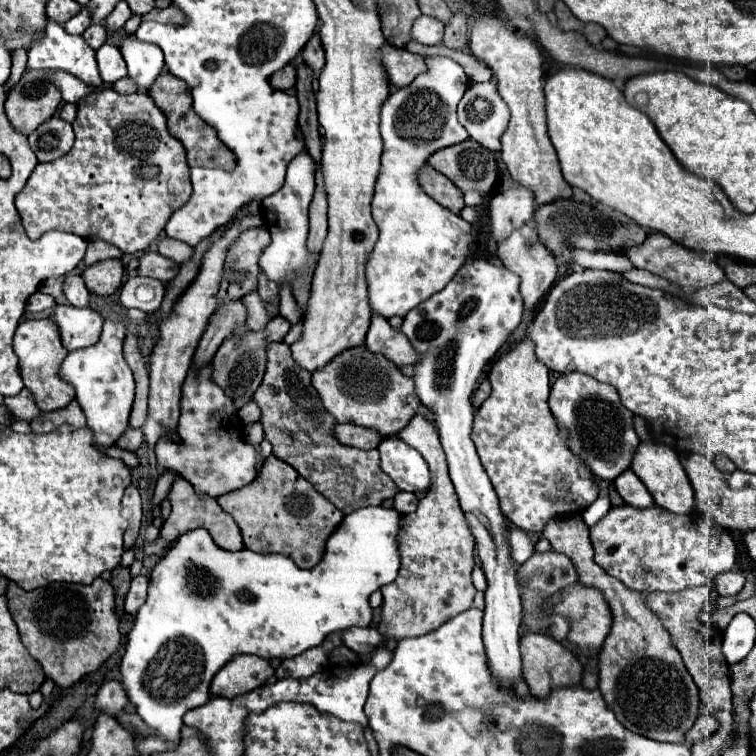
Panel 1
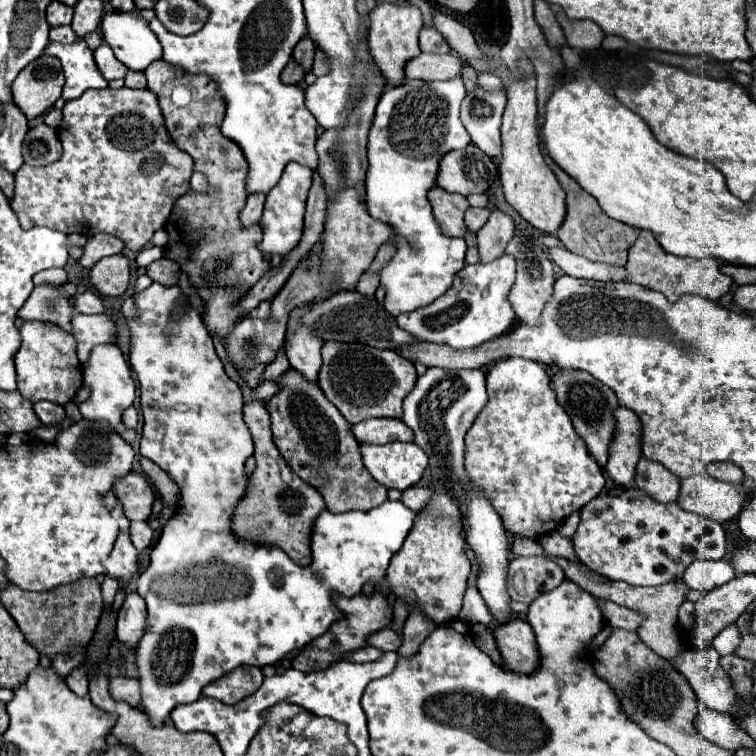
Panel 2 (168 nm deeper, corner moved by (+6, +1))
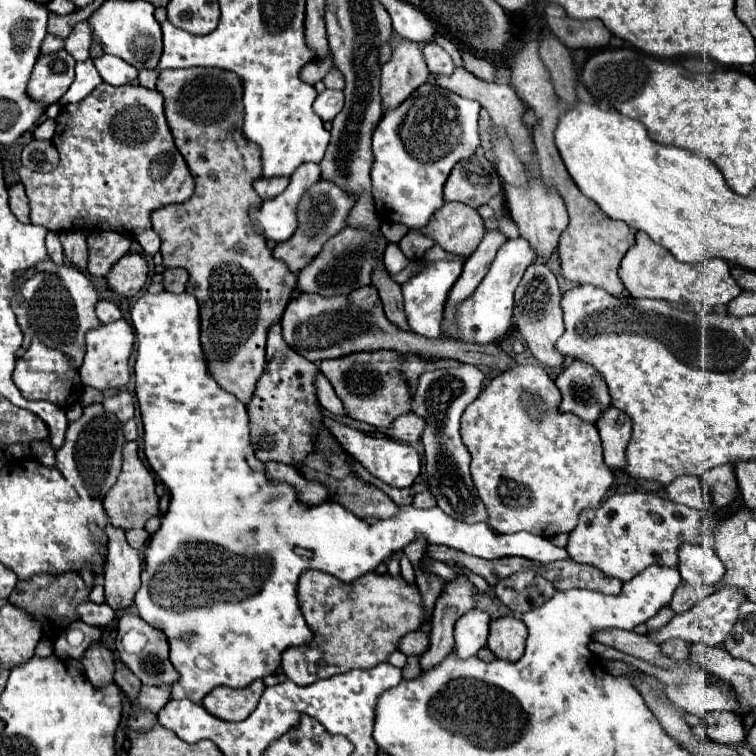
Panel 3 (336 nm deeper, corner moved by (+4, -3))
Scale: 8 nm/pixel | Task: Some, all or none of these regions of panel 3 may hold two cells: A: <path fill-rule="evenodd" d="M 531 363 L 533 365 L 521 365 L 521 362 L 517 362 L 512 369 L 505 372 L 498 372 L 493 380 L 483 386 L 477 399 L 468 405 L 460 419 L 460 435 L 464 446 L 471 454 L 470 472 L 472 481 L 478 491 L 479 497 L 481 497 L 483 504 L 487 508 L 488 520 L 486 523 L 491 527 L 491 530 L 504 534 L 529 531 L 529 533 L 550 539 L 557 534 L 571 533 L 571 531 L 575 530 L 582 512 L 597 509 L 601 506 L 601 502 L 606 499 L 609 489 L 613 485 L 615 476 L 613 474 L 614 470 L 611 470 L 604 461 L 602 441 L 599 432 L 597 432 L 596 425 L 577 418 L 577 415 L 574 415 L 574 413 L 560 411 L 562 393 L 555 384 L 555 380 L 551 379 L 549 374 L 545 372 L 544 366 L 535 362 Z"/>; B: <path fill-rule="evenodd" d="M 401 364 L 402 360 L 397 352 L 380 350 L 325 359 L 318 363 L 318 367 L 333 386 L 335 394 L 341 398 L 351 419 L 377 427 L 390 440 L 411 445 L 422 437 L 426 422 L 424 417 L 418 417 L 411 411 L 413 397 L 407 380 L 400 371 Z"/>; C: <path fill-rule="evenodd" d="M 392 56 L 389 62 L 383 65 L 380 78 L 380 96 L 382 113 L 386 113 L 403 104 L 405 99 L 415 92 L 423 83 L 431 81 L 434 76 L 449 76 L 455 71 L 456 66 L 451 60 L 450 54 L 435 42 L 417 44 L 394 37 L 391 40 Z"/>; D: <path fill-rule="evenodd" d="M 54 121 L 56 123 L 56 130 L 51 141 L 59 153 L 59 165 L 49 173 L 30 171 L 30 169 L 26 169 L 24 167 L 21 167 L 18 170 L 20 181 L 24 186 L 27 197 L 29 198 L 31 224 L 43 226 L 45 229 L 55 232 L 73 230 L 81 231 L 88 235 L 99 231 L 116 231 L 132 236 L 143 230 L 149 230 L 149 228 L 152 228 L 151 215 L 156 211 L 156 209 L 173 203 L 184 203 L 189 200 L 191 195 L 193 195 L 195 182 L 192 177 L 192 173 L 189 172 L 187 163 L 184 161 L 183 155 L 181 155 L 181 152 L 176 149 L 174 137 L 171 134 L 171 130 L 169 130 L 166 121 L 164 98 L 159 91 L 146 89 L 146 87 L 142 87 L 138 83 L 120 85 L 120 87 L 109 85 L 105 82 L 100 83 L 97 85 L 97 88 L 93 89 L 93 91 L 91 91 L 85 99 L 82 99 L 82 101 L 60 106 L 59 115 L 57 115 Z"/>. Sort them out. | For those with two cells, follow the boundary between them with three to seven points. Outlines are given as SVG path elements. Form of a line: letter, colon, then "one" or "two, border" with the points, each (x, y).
A: one
B: two, border (410, 411), (401, 414), (384, 434)
C: two, border (421, 45), (422, 57), (431, 78)
D: one

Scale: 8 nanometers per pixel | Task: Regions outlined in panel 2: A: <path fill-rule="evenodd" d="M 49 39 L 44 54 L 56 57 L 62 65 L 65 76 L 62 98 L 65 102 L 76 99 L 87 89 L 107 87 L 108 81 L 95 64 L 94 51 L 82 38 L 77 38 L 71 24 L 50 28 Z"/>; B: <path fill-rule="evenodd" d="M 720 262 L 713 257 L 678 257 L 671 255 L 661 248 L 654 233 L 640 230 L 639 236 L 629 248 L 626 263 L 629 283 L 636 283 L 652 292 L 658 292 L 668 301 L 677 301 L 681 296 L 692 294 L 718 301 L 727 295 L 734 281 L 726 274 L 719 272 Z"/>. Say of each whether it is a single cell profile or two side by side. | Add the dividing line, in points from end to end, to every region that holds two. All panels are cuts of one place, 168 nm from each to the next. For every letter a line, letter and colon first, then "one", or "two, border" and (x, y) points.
A: two, border (77, 40), (72, 42), (50, 41)
B: one

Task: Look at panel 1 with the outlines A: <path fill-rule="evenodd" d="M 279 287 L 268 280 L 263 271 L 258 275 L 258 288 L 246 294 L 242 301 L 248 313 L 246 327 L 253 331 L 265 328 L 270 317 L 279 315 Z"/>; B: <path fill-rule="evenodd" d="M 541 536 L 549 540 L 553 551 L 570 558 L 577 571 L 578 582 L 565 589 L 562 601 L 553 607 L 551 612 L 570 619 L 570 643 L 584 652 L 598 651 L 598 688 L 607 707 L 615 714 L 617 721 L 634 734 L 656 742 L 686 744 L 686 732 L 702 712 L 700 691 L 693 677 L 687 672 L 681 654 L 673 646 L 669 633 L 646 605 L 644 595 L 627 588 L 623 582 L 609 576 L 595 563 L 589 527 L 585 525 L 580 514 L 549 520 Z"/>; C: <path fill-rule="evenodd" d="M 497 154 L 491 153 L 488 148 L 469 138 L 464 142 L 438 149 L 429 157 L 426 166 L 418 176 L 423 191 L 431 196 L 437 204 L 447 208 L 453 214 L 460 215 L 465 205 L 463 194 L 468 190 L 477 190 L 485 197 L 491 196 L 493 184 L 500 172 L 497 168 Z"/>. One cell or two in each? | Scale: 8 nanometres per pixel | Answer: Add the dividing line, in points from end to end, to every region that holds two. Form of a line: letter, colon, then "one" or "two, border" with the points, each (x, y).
A: two, border (256, 289), (263, 303), (270, 316)
B: two, border (578, 581), (596, 588), (604, 597), (610, 610), (610, 628), (602, 641), (599, 651)
C: two, border (428, 164), (448, 177), (463, 192)

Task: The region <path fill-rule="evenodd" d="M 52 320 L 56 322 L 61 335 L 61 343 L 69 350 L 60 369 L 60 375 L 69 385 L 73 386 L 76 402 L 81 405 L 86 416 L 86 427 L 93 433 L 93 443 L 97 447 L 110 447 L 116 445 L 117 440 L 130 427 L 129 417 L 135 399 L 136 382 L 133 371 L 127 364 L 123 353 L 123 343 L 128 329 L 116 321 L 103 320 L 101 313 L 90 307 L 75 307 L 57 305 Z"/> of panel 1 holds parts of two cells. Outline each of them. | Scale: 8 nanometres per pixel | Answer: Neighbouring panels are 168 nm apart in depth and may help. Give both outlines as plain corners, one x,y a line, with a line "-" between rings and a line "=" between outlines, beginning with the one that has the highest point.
57,305
52,320
56,322
61,343
69,352
88,348
99,341
104,323
101,313
90,307
=
104,320
102,324
101,337
96,344
88,348
82,348
70,352
62,363
60,375
69,385
73,386
76,402
81,405
86,416
86,427
89,427
93,433
93,443
97,447
110,447
116,445
117,440
130,427
129,417
135,399
136,382
133,371
127,364
123,353
123,343
128,329
123,324
117,324
116,321

